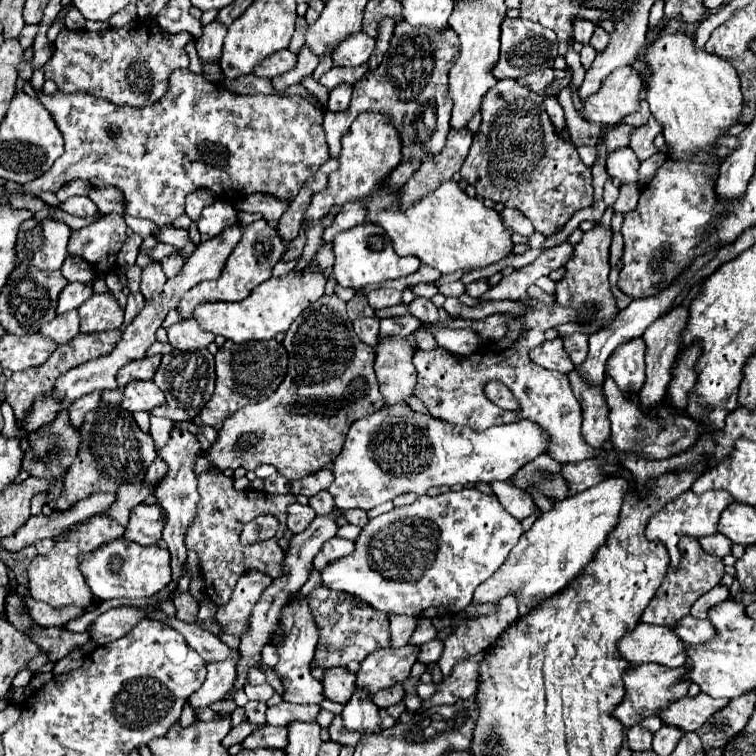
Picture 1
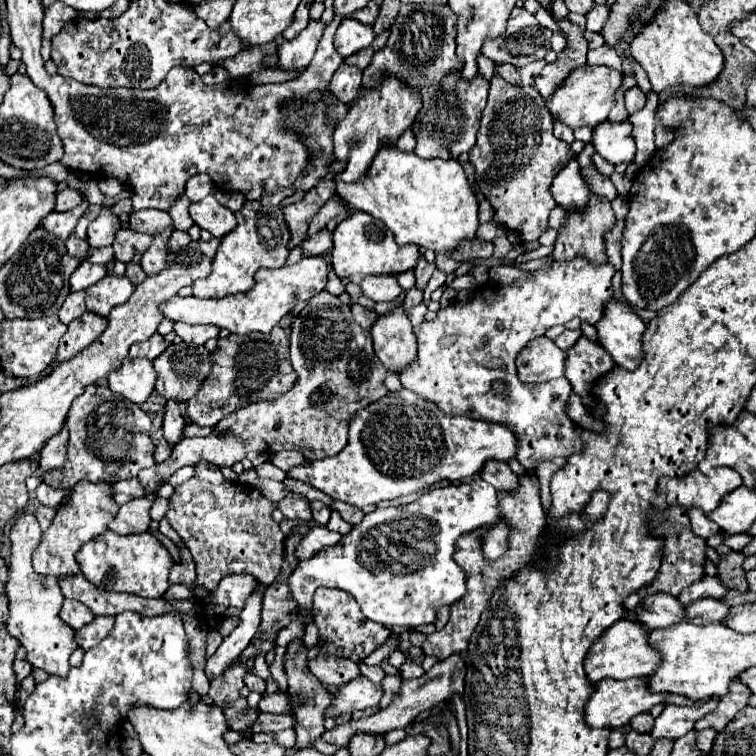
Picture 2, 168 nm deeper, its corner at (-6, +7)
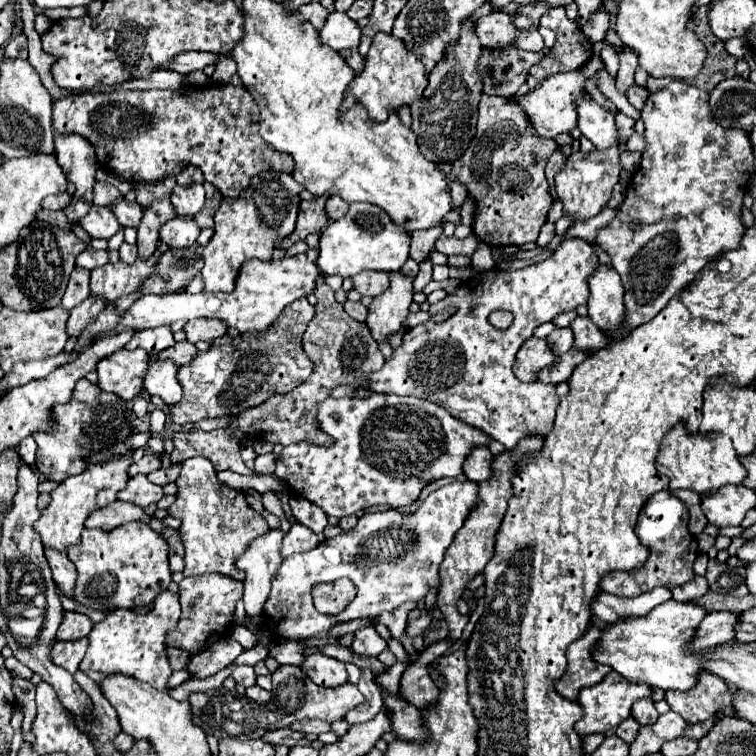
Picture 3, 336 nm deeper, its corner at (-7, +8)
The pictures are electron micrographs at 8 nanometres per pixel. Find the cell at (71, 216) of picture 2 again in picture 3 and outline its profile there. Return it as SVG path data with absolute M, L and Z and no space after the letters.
M54 135L56 159L64 169L70 183L74 183L76 193L72 195L70 205L64 209L68 221L80 221L92 207L92 191L96 183L98 161L92 145L80 135Z

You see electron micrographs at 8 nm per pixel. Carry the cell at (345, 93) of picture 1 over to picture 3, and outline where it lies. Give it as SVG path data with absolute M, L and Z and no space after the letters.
M348 49L348 51L340 53L340 55L344 57L344 61L352 67L352 71L354 71L356 75L362 73L362 69L364 69L364 59L358 55L358 49Z

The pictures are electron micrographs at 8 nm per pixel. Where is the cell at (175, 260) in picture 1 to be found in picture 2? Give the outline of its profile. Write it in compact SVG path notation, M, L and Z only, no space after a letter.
M173 230L171 238L169 238L169 248L173 252L179 252L181 248L185 248L187 244L191 242L191 236L187 232L181 232L181 230Z

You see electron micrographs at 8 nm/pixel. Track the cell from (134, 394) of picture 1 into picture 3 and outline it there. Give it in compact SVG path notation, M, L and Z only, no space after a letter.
M120 349L98 363L98 387L132 401L142 393L144 373L148 371L150 355L144 349Z

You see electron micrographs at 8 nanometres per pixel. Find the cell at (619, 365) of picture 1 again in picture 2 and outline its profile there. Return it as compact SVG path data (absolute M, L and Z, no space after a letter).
M615 296L605 304L601 320L595 324L599 344L611 354L617 366L635 370L639 366L641 336L647 328L645 322L621 300Z

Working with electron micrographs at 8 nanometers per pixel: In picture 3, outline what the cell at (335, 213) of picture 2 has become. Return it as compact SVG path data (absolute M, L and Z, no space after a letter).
M332 195L328 201L326 201L326 215L328 215L328 223L344 217L344 213L348 211L348 203L346 201L340 201L338 195Z

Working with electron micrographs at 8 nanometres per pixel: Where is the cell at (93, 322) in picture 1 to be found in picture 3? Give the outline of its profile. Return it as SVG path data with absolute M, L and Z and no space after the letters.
M160 241L156 253L148 261L138 259L138 263L134 265L118 261L118 263L108 263L104 267L96 267L92 271L90 295L104 297L106 301L116 301L118 297L136 293L136 289L140 289L140 285L144 285L144 281L154 273L166 249L168 245Z

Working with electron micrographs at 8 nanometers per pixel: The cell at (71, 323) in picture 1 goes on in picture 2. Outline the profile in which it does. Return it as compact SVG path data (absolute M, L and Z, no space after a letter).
M79 290L79 292L71 292L65 298L65 302L59 308L57 316L63 324L69 324L71 320L79 318L79 314L83 314L83 312L85 312L85 290Z

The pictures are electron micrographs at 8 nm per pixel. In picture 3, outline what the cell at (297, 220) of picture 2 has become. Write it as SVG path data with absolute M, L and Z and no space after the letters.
M322 195L322 197L314 197L310 201L302 201L300 203L300 213L298 213L298 221L296 221L296 229L292 231L290 237L286 237L280 247L282 249L290 249L294 243L298 241L304 241L310 233L316 233L320 231L328 217L324 213L324 203L326 203L328 195Z

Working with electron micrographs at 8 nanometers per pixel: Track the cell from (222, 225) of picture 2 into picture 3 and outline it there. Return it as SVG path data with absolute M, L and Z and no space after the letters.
M190 185L190 187L174 187L172 193L172 205L176 209L178 217L196 217L206 203L206 191L202 185Z

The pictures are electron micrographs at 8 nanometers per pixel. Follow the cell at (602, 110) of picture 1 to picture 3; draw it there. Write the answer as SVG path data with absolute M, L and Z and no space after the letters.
M568 71L568 73L556 73L548 79L544 79L534 91L530 91L524 97L512 97L514 101L518 101L522 105L522 109L528 113L536 133L540 137L558 137L560 133L568 133L572 129L576 129L576 101L580 97L588 97L588 91L584 89L584 83L588 81L588 77L580 71Z

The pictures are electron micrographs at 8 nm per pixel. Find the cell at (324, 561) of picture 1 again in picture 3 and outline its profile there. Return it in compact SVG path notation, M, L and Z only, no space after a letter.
M294 523L292 529L284 535L284 545L282 545L282 557L290 557L294 553L304 553L320 545L326 537L322 533L312 533L308 527Z

